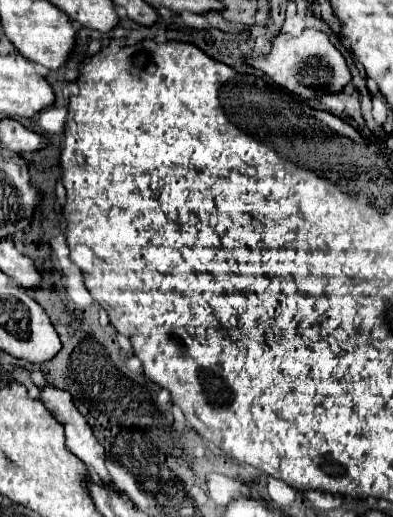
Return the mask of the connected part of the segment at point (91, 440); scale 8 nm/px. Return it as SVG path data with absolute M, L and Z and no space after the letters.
M45 385L41 389L41 401L55 415L55 419L65 427L67 447L89 467L89 471L99 481L111 483L111 477L103 463L103 447L95 439L85 417L73 405L73 397L63 389Z

